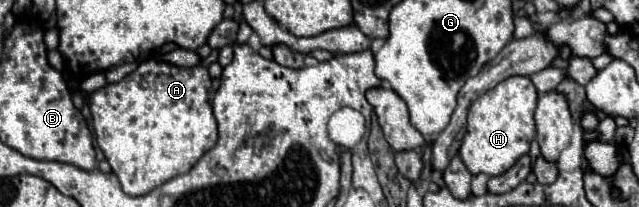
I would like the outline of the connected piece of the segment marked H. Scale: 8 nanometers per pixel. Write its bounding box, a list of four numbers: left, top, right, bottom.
[460,76,536,176]

